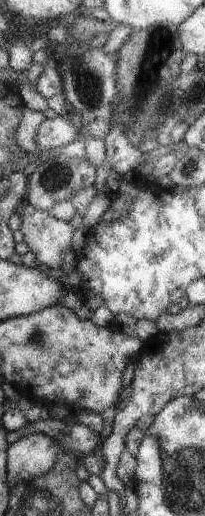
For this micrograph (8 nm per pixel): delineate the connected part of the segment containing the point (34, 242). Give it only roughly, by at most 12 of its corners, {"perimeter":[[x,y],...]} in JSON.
{"perimeter":[[29,201],[18,208],[21,232],[45,269],[72,248],[76,228]]}

